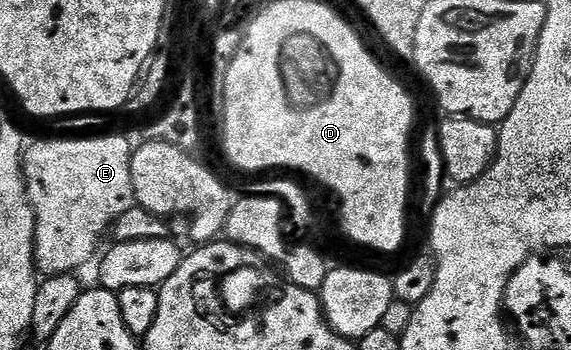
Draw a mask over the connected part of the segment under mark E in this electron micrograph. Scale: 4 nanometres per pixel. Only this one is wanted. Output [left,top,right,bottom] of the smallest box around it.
[24,137,136,277]

